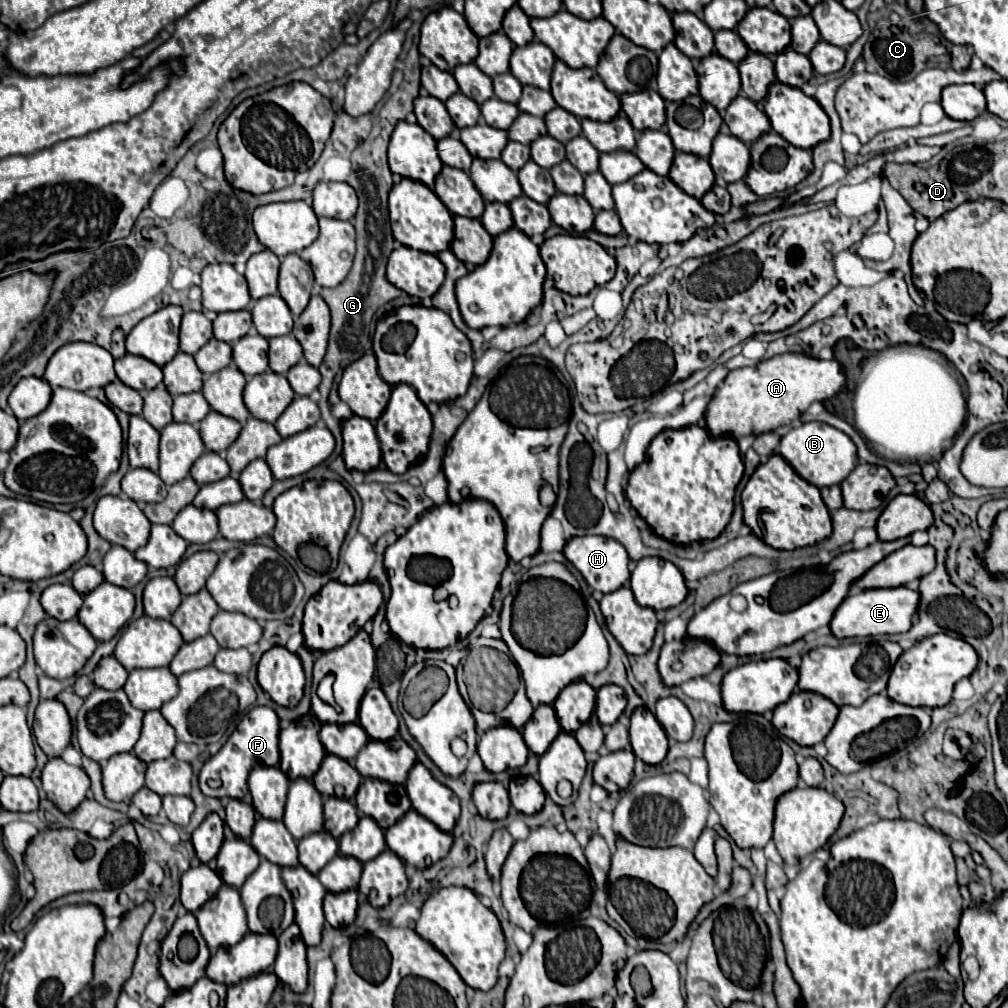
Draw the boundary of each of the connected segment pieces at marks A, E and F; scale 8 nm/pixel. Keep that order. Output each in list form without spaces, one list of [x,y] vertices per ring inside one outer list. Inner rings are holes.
[[[780,354],[770,360],[758,362],[754,368],[730,370],[706,406],[704,412],[706,428],[712,436],[732,436],[734,440],[750,434],[774,432],[776,428],[790,424],[794,418],[800,418],[812,402],[822,402],[826,398],[832,398],[842,388],[842,384],[844,384],[844,374],[840,372],[840,364],[836,360],[816,360],[806,354]]]
[[[878,588],[878,590],[856,590],[850,592],[838,610],[832,616],[830,632],[836,638],[862,638],[862,636],[880,636],[908,632],[912,622],[910,616],[918,608],[918,592],[900,588]]]
[[[256,706],[252,708],[236,726],[236,730],[232,732],[232,736],[226,740],[226,744],[222,746],[222,750],[218,754],[214,754],[204,766],[202,772],[198,776],[200,780],[200,790],[206,796],[214,796],[214,798],[234,798],[234,800],[244,800],[248,794],[248,774],[254,766],[276,766],[280,762],[280,750],[278,750],[278,716],[272,708],[266,706]],[[210,778],[220,778],[222,786],[218,790],[210,788],[206,784],[206,780]]]

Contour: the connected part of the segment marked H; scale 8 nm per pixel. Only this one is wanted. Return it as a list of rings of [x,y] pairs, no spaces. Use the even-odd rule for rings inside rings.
[[[576,536],[570,538],[564,546],[564,556],[570,564],[574,564],[574,568],[582,574],[582,578],[586,580],[586,584],[598,592],[614,592],[622,586],[628,584],[630,580],[630,570],[628,570],[628,552],[626,548],[606,536]]]

